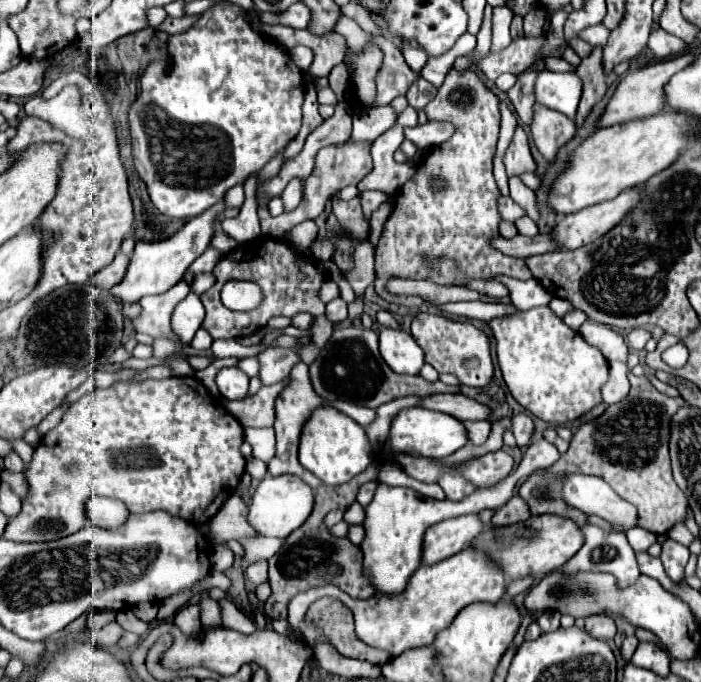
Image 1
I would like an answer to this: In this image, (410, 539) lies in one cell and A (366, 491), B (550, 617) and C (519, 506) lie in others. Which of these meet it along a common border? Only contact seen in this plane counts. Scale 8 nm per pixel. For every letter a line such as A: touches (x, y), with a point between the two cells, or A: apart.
A: touches (372, 496)
B: apart
C: touches (503, 503)

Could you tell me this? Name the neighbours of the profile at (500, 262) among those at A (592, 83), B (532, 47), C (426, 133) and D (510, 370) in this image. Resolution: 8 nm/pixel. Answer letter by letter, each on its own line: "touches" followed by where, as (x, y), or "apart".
A: apart
B: touches (464, 68)
C: touches (447, 139)
D: apart

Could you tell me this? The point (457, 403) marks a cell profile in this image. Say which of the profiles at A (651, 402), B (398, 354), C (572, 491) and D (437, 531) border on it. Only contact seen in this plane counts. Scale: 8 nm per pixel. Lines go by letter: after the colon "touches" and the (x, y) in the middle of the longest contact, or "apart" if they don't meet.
A: apart
B: apart
C: apart
D: apart

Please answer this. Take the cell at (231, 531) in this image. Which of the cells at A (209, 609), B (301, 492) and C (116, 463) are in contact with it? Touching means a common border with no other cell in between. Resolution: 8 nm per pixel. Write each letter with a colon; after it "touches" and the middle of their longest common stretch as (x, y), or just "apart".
A: apart
B: touches (250, 522)
C: touches (219, 509)

